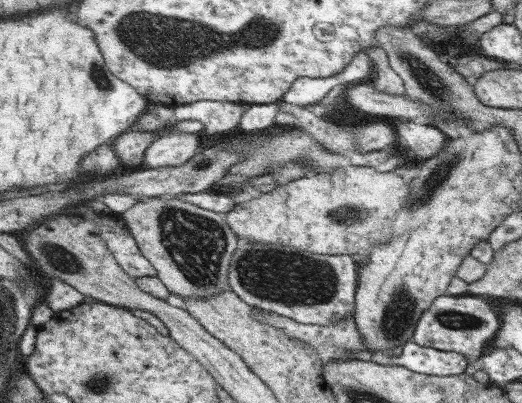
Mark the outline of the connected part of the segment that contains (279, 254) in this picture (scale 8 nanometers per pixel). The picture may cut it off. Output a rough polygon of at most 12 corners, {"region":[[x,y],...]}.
{"region":[[279,243],[233,253],[249,307],[331,325],[355,313],[355,265]]}

